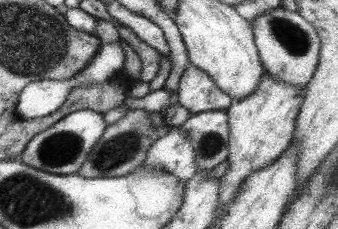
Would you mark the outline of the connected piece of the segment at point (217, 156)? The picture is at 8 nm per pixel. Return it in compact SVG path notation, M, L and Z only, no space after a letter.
M225 110L202 111L191 114L181 130L194 146L198 170L211 170L225 160L228 154L228 127Z

